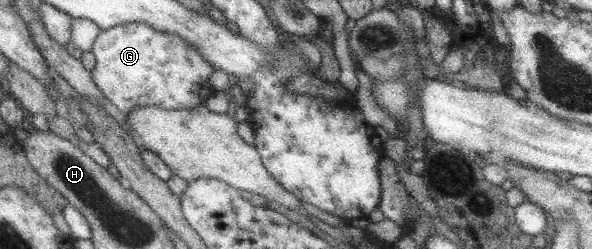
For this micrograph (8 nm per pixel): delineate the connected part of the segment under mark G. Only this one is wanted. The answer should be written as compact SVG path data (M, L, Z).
M128 23L101 30L91 46L94 55L94 68L90 77L94 85L102 91L105 100L114 106L120 114L128 114L136 106L158 106L164 110L182 110L203 105L206 98L214 96L216 90L208 84L208 76L214 72L214 67L202 59L198 50L178 36L163 34L142 23Z

